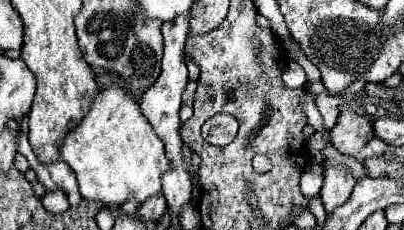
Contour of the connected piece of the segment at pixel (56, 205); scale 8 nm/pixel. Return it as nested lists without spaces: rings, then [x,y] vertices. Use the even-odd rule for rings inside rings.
[[[56,188],[56,190],[48,190],[48,192],[42,196],[42,204],[44,204],[44,208],[46,208],[48,212],[52,212],[52,214],[66,212],[66,208],[70,206],[66,194],[64,194],[62,190],[58,190],[58,188]]]

